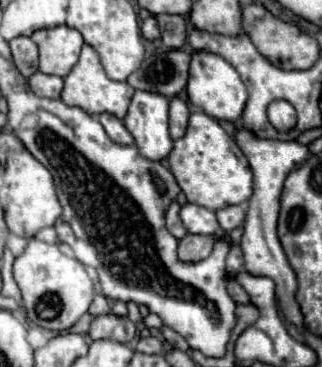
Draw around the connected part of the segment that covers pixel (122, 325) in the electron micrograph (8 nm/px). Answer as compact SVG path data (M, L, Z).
M103 314L103 316L97 316L91 322L89 334L91 334L93 340L107 338L107 340L117 340L117 342L127 344L135 338L137 328L127 316L121 318L121 316L115 316L115 314Z

